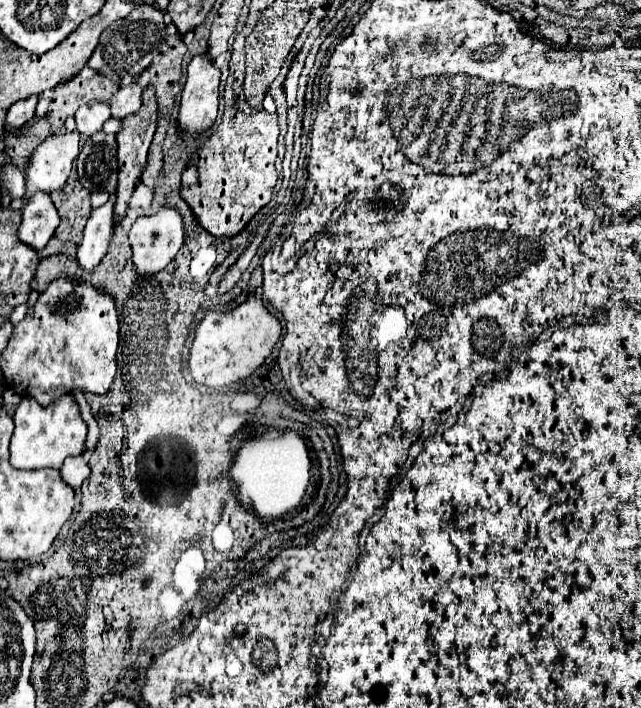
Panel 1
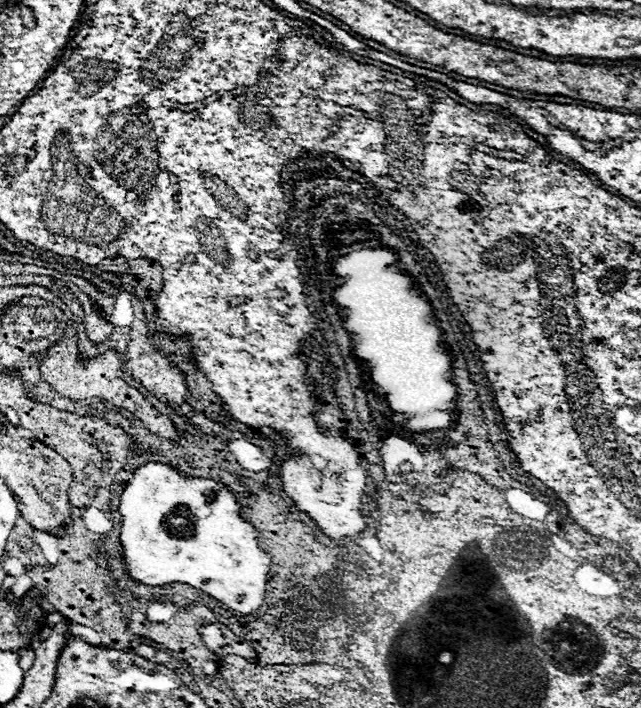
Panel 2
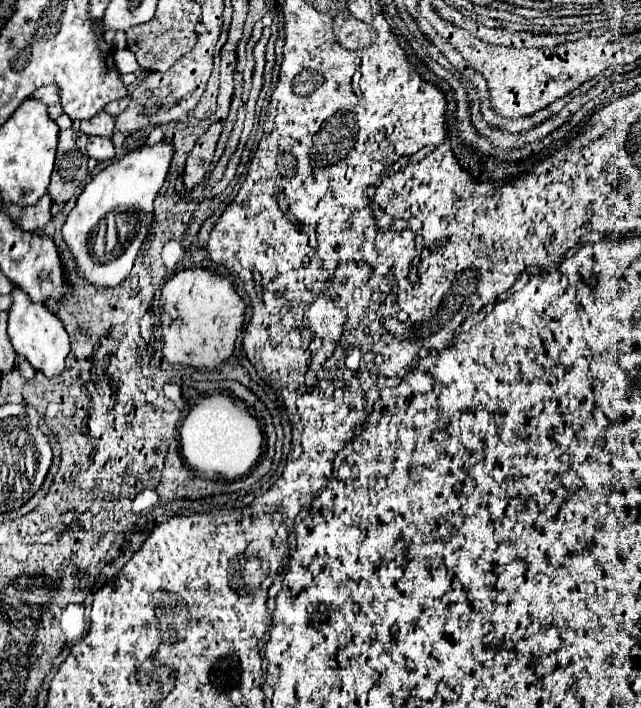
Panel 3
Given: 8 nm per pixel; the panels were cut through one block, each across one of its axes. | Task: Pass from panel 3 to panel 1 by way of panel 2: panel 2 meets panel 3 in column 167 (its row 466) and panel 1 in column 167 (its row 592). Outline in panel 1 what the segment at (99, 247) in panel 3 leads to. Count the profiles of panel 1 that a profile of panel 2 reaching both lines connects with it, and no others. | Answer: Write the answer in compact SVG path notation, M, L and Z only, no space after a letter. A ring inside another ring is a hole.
M164 206L156 216L138 218L130 230L130 246L134 252L132 260L136 270L140 274L154 274L164 270L178 254L182 242L184 242L184 224L182 224L182 216L174 208Z

